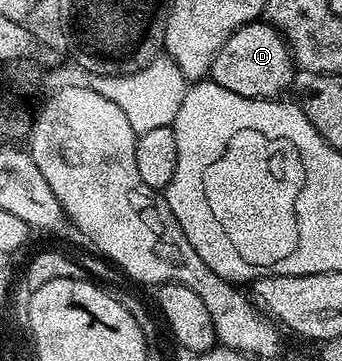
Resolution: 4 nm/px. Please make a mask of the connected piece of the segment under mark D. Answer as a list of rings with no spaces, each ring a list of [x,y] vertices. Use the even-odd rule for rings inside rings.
[[[253,22],[234,30],[234,34],[230,34],[230,38],[226,38],[226,42],[216,51],[210,78],[218,86],[226,86],[226,90],[234,90],[234,94],[242,94],[242,98],[275,100],[287,93],[284,91],[292,84],[292,72],[294,73],[294,65],[287,40],[271,24]]]

